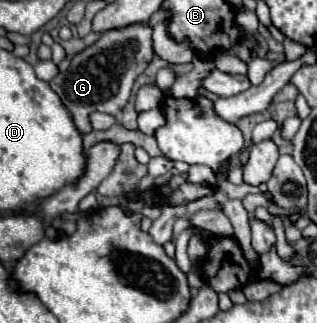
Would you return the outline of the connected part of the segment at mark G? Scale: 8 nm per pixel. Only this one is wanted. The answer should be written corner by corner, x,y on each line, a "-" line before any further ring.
135,23
129,27
105,31
99,41
71,59
67,73
59,73
55,79
51,79
51,89
69,107
75,125
83,135
91,131
89,113
103,111
109,115
117,115
129,101
135,79
147,69
155,55
151,33
153,29
149,27
149,23

